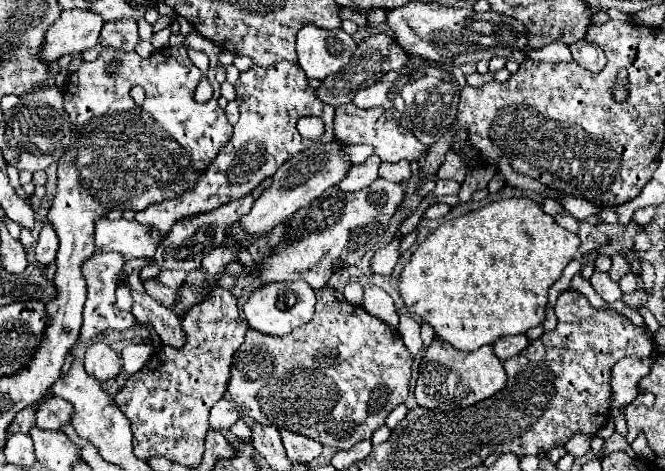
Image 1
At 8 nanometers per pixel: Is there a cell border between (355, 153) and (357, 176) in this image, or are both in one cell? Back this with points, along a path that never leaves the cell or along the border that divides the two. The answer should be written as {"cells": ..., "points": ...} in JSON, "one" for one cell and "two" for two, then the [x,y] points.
{"cells":"two","points":[[351,164],[364,163],[364,161],[366,161],[366,159],[370,157],[370,155],[374,154]]}

